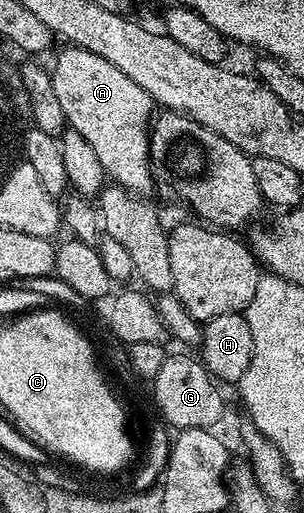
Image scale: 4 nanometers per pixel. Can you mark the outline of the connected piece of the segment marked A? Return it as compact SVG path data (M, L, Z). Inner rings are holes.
M74 47L63 48L67 49L60 51L59 58L56 59L55 65L50 66L50 71L53 91L57 95L57 103L61 103L61 111L65 111L68 126L92 145L104 174L114 184L128 189L130 193L147 195L147 192L153 189L149 152L149 126L153 120L151 97L145 91L141 91L141 87L137 87L137 83L133 83L129 75L124 75L119 68L113 67L109 59L101 59L101 55L93 55L93 51Z

